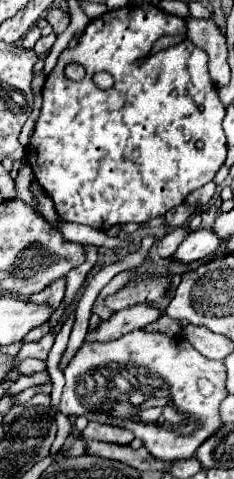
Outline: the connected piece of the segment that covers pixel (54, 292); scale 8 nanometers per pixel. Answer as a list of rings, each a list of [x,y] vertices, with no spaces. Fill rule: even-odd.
[[[59,278],[53,284],[49,284],[45,290],[41,290],[39,294],[29,296],[29,302],[39,304],[39,306],[49,306],[49,308],[57,310],[61,300],[63,300],[63,294],[65,294],[65,278]]]

